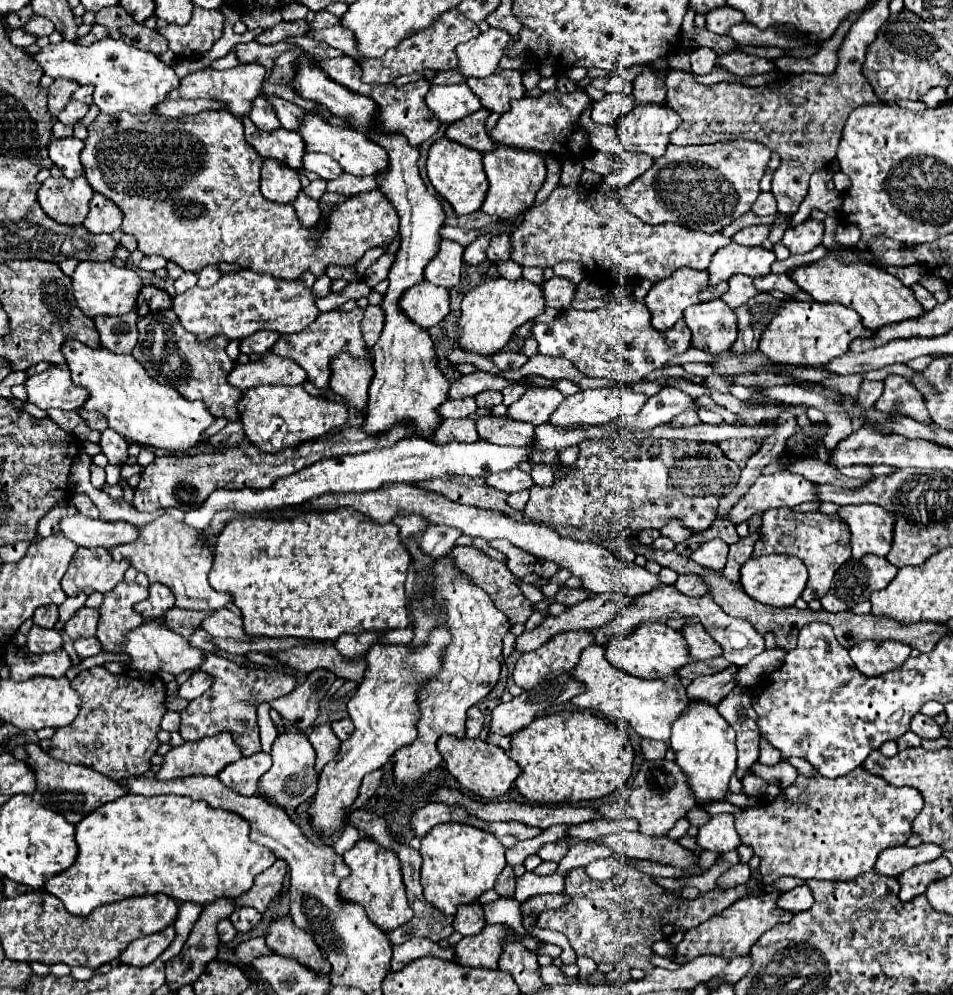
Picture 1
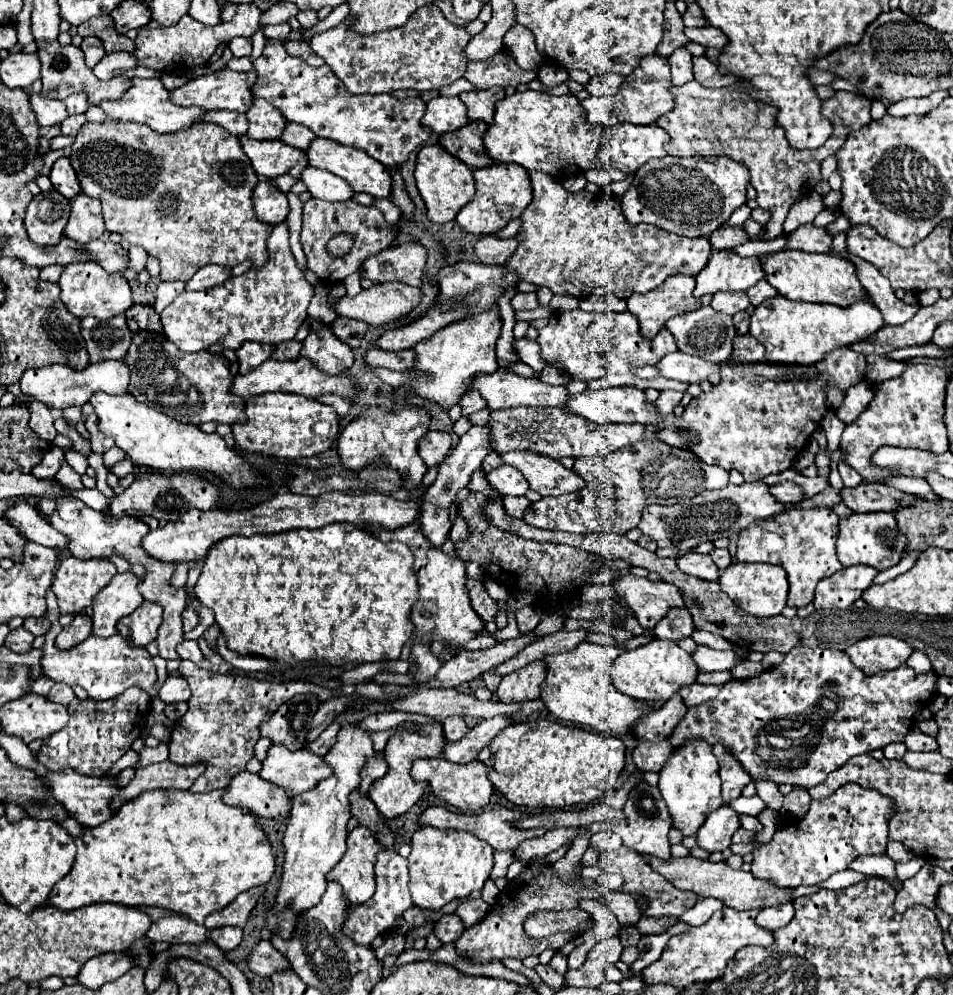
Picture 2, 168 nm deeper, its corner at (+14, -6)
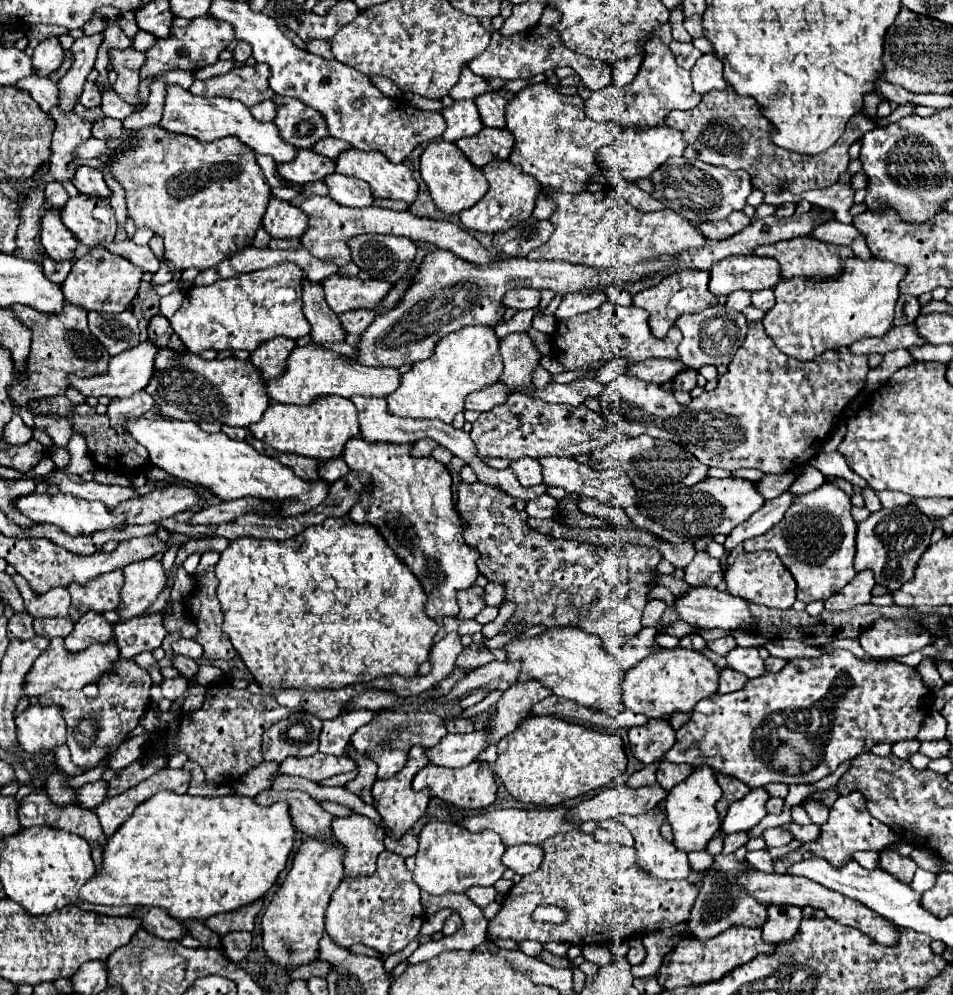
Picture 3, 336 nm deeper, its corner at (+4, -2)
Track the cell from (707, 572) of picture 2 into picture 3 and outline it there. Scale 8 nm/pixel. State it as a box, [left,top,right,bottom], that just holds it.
[684,551,724,587]

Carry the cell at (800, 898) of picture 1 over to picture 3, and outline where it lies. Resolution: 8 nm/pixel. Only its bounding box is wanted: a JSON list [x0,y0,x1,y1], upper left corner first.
[762,905,802,945]

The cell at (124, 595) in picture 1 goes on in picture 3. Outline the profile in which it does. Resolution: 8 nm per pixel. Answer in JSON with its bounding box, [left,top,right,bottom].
[118,557,166,619]

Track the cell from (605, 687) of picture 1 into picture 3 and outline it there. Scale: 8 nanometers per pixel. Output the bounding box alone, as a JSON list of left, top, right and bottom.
[502,627,622,717]

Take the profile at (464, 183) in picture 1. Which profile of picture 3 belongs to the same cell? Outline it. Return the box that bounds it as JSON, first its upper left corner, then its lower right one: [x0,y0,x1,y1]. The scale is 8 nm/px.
[420,141,488,213]

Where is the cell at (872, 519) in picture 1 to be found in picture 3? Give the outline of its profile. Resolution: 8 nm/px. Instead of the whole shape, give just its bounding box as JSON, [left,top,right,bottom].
[854,505,934,593]

